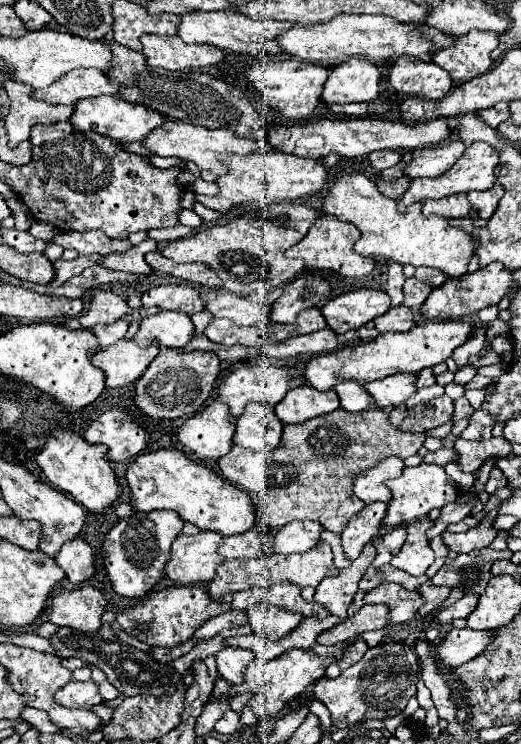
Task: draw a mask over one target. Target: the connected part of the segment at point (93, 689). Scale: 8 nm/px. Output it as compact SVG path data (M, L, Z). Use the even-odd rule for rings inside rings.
M69 681L63 689L57 691L55 701L61 703L61 705L67 705L67 707L85 707L85 709L89 709L89 707L101 703L103 697L99 695L99 687L93 681L85 681L85 683Z

